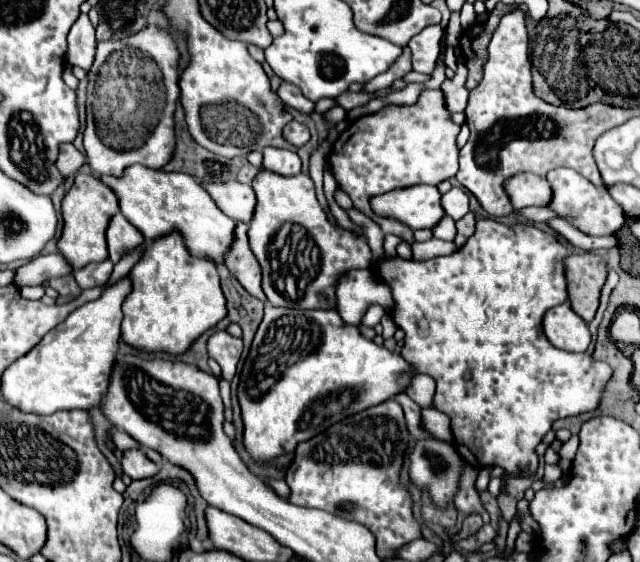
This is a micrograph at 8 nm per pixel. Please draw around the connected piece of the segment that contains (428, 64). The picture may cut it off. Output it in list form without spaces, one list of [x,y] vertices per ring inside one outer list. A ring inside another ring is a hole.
[[[439,24],[427,26],[421,34],[413,36],[409,48],[413,52],[413,70],[421,74],[431,74],[439,56],[439,40],[443,36],[443,28]]]

